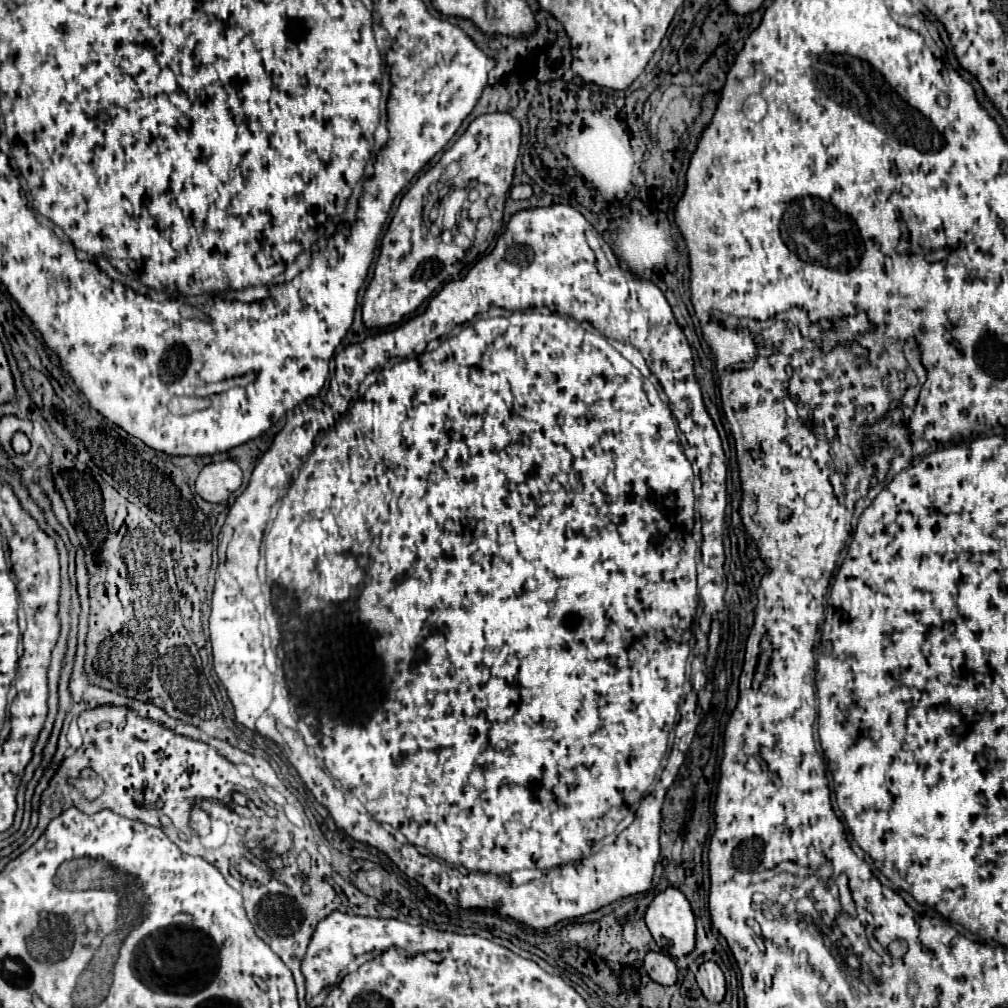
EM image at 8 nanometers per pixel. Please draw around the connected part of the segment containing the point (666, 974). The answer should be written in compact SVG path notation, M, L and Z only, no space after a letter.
M650 952L644 958L644 970L648 972L648 976L662 984L662 986L672 986L678 978L678 968L672 962L672 958L664 952Z

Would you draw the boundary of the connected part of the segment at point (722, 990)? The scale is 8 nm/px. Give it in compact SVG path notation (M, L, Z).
M716 962L700 964L698 974L696 974L696 982L698 982L702 994L710 1002L722 1002L722 998L726 994L726 984L724 984L724 974Z

